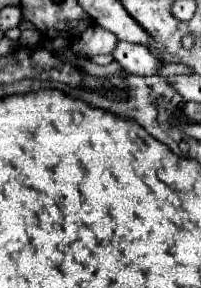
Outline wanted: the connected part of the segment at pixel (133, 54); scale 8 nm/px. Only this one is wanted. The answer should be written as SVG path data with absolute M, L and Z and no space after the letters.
M120 41L112 53L114 61L122 65L132 75L158 75L162 69L162 61L158 61L144 45L132 45L126 41Z

